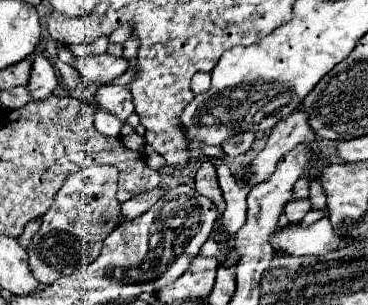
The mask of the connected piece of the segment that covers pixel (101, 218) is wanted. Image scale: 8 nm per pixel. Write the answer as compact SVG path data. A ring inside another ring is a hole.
M91 165L73 173L59 193L53 205L41 217L41 227L29 245L29 267L33 277L45 287L61 275L87 267L101 253L103 239L119 223L117 193L117 169L113 165Z

